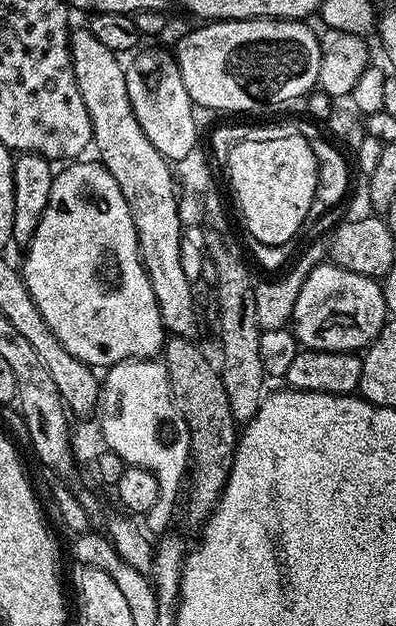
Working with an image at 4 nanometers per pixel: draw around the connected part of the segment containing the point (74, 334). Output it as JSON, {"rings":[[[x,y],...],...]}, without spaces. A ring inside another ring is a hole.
{"rings":[[[71,161],[66,164],[64,171],[55,171],[53,189],[49,189],[49,205],[41,213],[41,225],[37,225],[37,233],[33,233],[31,242],[26,244],[27,256],[21,262],[21,274],[37,309],[41,309],[41,317],[45,317],[45,325],[53,329],[57,341],[65,345],[73,357],[77,357],[92,369],[108,369],[117,363],[125,362],[128,359],[152,359],[162,352],[165,342],[165,328],[161,321],[161,313],[157,305],[157,297],[153,297],[153,285],[147,276],[147,270],[143,268],[143,257],[139,254],[139,238],[137,229],[133,225],[133,217],[117,181],[113,181],[110,173],[103,168],[103,164],[98,161],[83,163],[84,161]]]}

